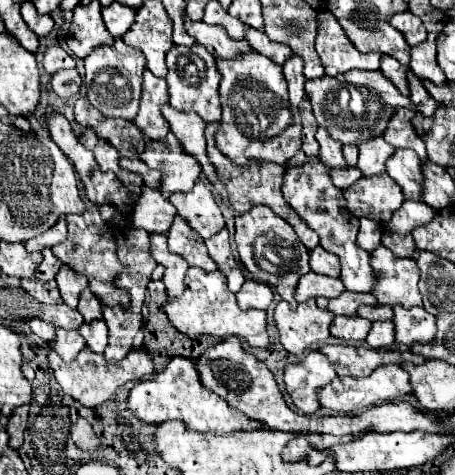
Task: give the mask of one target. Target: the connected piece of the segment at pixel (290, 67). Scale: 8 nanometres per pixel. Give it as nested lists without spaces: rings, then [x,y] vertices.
[[[292,55],[286,59],[286,63],[282,65],[284,67],[284,75],[286,75],[286,81],[288,81],[288,91],[290,91],[290,103],[292,105],[298,105],[304,97],[304,73],[302,73],[302,59],[298,55]]]

